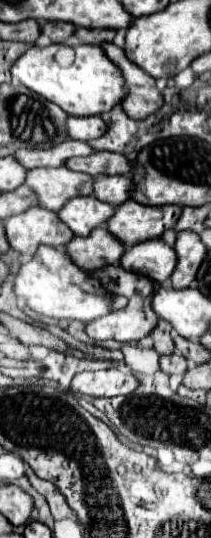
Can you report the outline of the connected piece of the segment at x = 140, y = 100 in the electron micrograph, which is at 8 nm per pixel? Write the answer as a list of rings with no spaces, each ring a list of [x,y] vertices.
[[[103,42],[101,48],[123,74],[123,80],[125,80],[125,98],[121,102],[123,110],[135,120],[153,114],[163,102],[161,92],[155,88],[155,80],[139,66],[129,62],[123,50],[117,48],[113,42]]]

